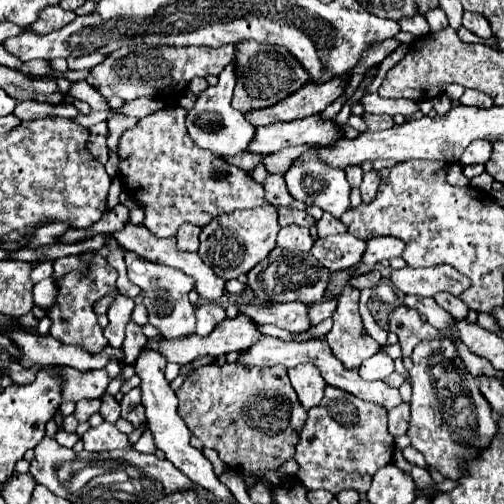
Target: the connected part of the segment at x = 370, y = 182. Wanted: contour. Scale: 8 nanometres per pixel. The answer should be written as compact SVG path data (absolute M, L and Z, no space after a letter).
M369 170L369 172L365 172L363 182L361 182L361 186L359 186L359 190L361 190L361 198L363 198L365 204L371 202L371 200L375 198L375 194L377 194L377 186L379 186L377 170Z

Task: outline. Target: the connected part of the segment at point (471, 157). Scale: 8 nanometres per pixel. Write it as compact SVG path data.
M477 140L471 142L471 146L467 146L467 150L461 156L461 164L487 164L487 160L491 158L491 144L487 140Z

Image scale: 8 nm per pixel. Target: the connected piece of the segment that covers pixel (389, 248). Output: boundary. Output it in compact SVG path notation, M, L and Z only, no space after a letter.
M391 236L371 238L371 240L367 240L367 248L363 252L361 262L373 266L375 262L391 260L395 256L401 256L401 252L403 252L403 242L399 242L397 238L391 238Z

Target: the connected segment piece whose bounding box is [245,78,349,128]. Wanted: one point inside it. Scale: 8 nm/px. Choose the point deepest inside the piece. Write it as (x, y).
(314, 98)

